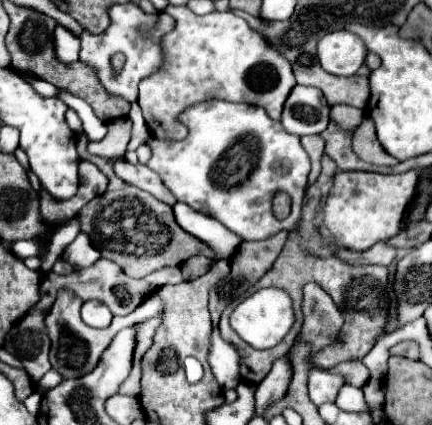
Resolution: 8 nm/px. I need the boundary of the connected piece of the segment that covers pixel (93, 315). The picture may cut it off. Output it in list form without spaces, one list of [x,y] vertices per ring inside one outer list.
[[[87,301],[83,303],[81,307],[81,319],[83,323],[87,323],[89,327],[95,327],[95,329],[103,329],[111,323],[113,315],[109,311],[107,305],[103,305],[101,301]]]

